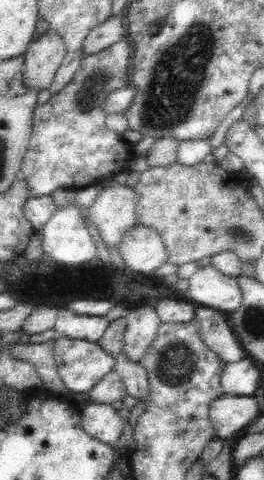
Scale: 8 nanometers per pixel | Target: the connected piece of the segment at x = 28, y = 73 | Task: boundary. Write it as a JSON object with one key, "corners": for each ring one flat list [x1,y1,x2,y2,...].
{"corners":[[50,29,37,41,32,41,24,55,24,87,28,90,49,90,54,83,56,72,61,68,65,57,65,46,61,36]]}

